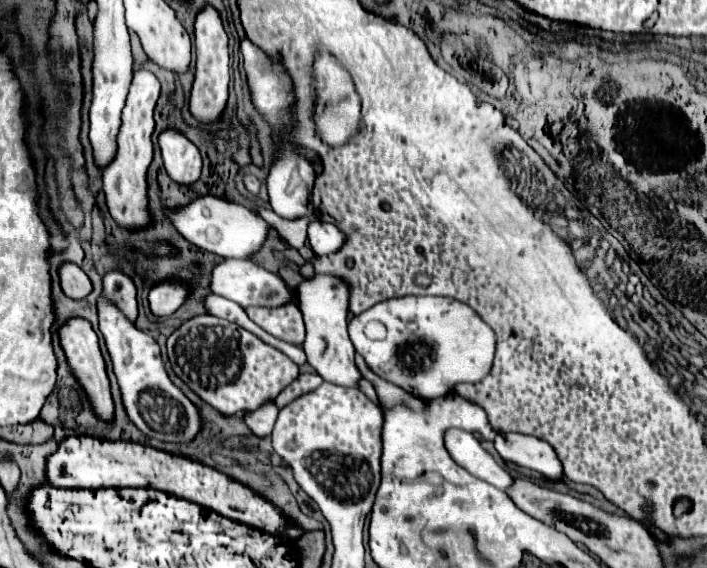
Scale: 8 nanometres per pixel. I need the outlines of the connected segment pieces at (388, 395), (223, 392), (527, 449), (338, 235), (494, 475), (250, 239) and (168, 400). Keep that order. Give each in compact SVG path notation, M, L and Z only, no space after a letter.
M356 354L356 366L360 368L362 376L374 384L376 394L378 394L378 400L380 400L382 406L384 406L384 404L386 404L386 406L394 406L394 404L400 402L400 400L406 400L406 402L412 400L412 396L410 396L408 392L404 392L404 390L398 388L396 384L390 384L388 380L382 380L382 378L376 376L374 372L370 372L370 368L366 366L366 362L362 360L360 354Z
M212 314L194 316L186 320L182 326L178 326L166 340L166 352L174 374L218 412L252 412L260 408L264 402L274 400L298 376L298 366L286 354L268 346L266 342L262 342L248 330L240 328L238 324L216 318Z
M498 434L494 446L504 462L514 462L518 466L536 470L550 480L562 478L562 462L558 460L554 448L534 436L526 434Z
M312 222L308 228L308 238L310 238L312 250L318 256L336 254L344 244L342 230L338 230L334 224L328 224L328 222Z
M452 428L446 432L446 450L450 456L476 478L506 490L512 486L512 476L494 462L494 458L480 446L480 442L466 430Z
M200 196L198 200L192 200L186 208L180 208L178 212L168 210L168 216L172 218L178 232L194 246L214 252L224 258L248 258L250 254L258 252L262 244L266 242L270 226L264 218L258 214L252 214L248 208L226 202L218 196Z
M104 294L98 296L98 324L104 334L106 348L112 356L114 374L122 390L122 402L130 420L148 436L164 442L190 442L200 430L198 408L170 382L164 362L160 358L160 346L152 336L138 330L122 310L106 300Z

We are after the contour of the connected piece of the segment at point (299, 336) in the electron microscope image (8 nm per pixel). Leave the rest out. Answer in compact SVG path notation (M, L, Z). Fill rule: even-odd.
M286 304L278 308L248 308L246 314L258 326L262 326L272 336L300 346L304 342L304 322L296 304Z

